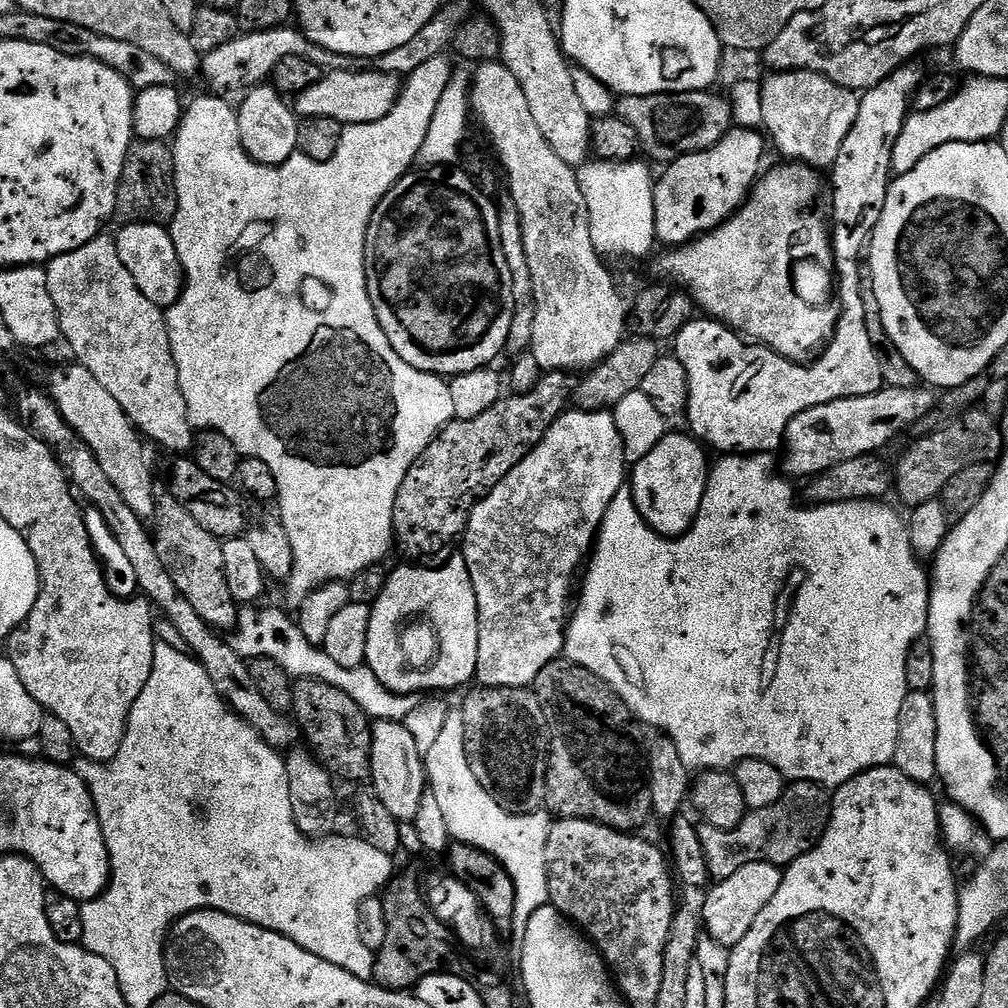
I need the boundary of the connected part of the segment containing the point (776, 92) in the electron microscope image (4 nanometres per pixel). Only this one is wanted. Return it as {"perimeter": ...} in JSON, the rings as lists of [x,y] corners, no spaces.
{"perimeter":[[[790,71],[769,73],[768,78],[761,83],[762,123],[767,137],[774,140],[777,150],[785,159],[807,164],[817,170],[831,169],[845,142],[860,109],[859,95],[846,87],[830,82],[824,75],[812,71]]]}

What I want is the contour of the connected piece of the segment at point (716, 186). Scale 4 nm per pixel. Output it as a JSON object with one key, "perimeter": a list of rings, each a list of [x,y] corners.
{"perimeter":[[[736,126],[717,144],[710,146],[710,150],[688,152],[671,161],[654,184],[657,241],[661,245],[668,244],[664,246],[691,244],[719,224],[725,224],[748,199],[749,192],[762,175],[764,142],[765,137],[757,129]]]}

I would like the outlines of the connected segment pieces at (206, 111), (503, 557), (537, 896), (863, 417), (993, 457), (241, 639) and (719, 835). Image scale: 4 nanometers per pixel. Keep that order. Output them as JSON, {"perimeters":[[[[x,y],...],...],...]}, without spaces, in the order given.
{"perimeters":[[[[447,55],[430,58],[430,62],[418,66],[418,70],[403,81],[394,110],[390,110],[386,118],[378,118],[378,122],[347,125],[334,158],[321,164],[299,154],[284,164],[259,164],[250,159],[239,142],[237,109],[233,105],[231,108],[224,101],[227,99],[216,94],[200,96],[189,108],[187,105],[183,109],[180,126],[171,145],[176,171],[176,213],[170,221],[170,231],[174,250],[178,250],[184,271],[184,289],[178,302],[167,309],[166,315],[170,350],[174,354],[174,366],[178,366],[178,386],[182,390],[182,398],[186,398],[188,421],[193,429],[221,432],[232,441],[241,457],[262,458],[262,462],[274,470],[274,478],[278,478],[278,516],[286,526],[286,534],[290,534],[290,546],[294,546],[294,570],[286,581],[286,587],[296,598],[306,597],[329,582],[348,582],[367,568],[379,565],[384,560],[383,556],[393,551],[392,515],[398,490],[410,466],[414,466],[426,446],[430,446],[432,439],[454,419],[449,381],[402,362],[394,346],[390,346],[390,338],[386,338],[374,314],[364,269],[364,247],[370,218],[378,202],[382,202],[385,194],[417,163],[422,142],[426,142],[426,130],[430,130],[430,122],[434,118],[434,110],[454,71],[454,64],[448,59]]],[[[568,410],[552,423],[540,445],[525,460],[518,462],[518,466],[514,466],[514,470],[510,470],[510,474],[506,474],[506,478],[502,478],[502,482],[498,482],[498,486],[494,486],[484,499],[476,502],[468,519],[468,529],[464,531],[462,537],[462,545],[464,544],[462,555],[470,570],[470,582],[474,582],[474,594],[478,598],[478,666],[475,679],[477,685],[486,688],[528,688],[535,685],[538,674],[542,674],[542,666],[561,659],[564,635],[568,632],[568,621],[574,608],[572,583],[575,580],[577,583],[578,573],[585,561],[589,559],[596,537],[600,535],[606,510],[610,510],[610,502],[614,502],[614,494],[618,494],[618,490],[625,488],[629,472],[630,468],[624,458],[624,447],[622,438],[618,434],[615,415],[608,410],[603,412]]],[[[460,726],[442,730],[426,755],[426,775],[428,787],[434,798],[438,798],[438,807],[448,823],[449,837],[455,843],[469,844],[490,854],[510,874],[516,895],[510,932],[522,938],[530,918],[534,918],[534,910],[549,903],[546,838],[553,826],[549,813],[541,810],[529,816],[515,816],[505,810],[474,778],[464,745],[464,729]]],[[[917,386],[914,388],[880,388],[874,394],[865,396],[851,396],[834,402],[826,402],[822,406],[810,406],[810,410],[802,410],[798,418],[788,423],[788,429],[784,435],[782,453],[782,472],[785,477],[811,478],[819,472],[830,470],[830,466],[838,466],[838,462],[850,462],[850,458],[870,456],[879,453],[895,436],[903,434],[907,428],[915,429],[920,421],[933,415],[938,404],[938,396],[931,387]]],[[[969,410],[963,416],[945,423],[934,432],[921,435],[920,441],[905,454],[894,468],[894,492],[907,506],[925,504],[937,499],[944,487],[954,478],[975,464],[999,461],[1005,455],[1004,436],[1000,433],[997,417],[983,410]]],[[[244,606],[239,609],[236,626],[230,636],[233,650],[246,662],[254,660],[273,660],[286,670],[293,678],[317,680],[326,682],[330,686],[338,686],[373,721],[400,720],[406,712],[406,700],[399,692],[391,692],[367,666],[362,668],[340,668],[330,654],[326,654],[323,647],[311,644],[302,634],[299,623],[292,620],[280,608],[260,608],[261,606]]],[[[805,780],[789,783],[782,798],[774,806],[754,808],[745,816],[737,828],[722,830],[712,824],[699,825],[702,850],[706,854],[706,866],[712,880],[725,880],[730,874],[738,874],[742,866],[754,862],[766,862],[777,866],[787,866],[815,848],[824,837],[832,817],[832,797],[829,789]]]]}

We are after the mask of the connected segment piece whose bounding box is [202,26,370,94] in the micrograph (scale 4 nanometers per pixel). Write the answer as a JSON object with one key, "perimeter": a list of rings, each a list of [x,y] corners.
{"perimeter":[[[281,26],[254,32],[245,31],[228,40],[218,50],[210,50],[202,56],[202,77],[209,84],[211,91],[216,94],[228,94],[224,92],[240,92],[263,85],[271,77],[274,66],[287,56],[294,58],[306,58],[314,62],[325,73],[329,72],[366,72],[370,64],[367,59],[358,56],[343,56],[334,54],[322,46],[318,46],[310,37],[296,26]]]}

